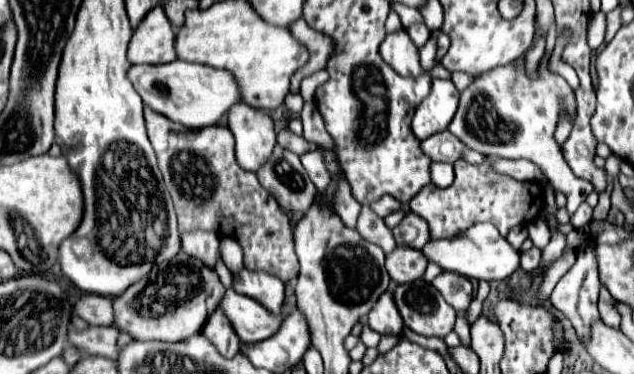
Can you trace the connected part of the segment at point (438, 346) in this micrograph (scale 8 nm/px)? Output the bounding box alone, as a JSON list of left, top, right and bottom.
[402,327,448,355]

